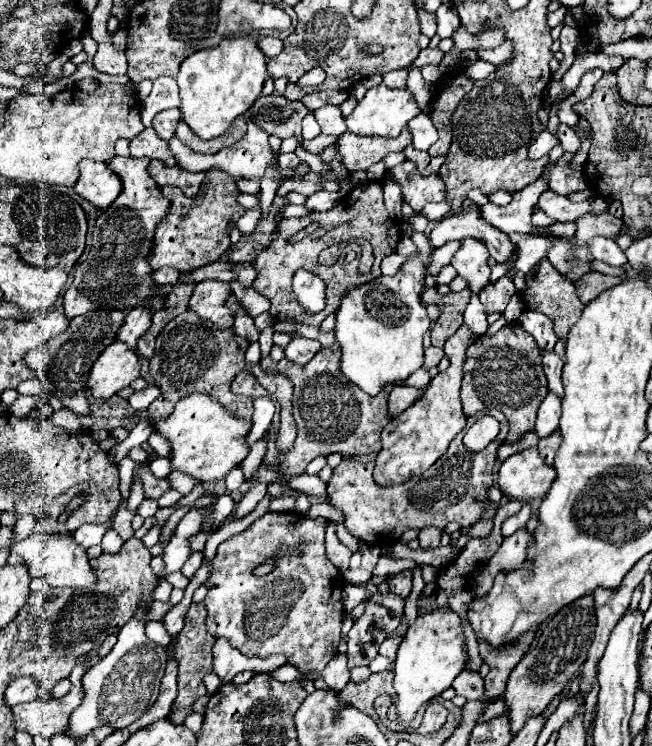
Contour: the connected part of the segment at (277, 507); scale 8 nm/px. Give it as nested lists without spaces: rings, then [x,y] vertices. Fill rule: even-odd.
[[[282,495],[274,497],[270,503],[270,511],[284,511],[284,513],[294,513],[296,509],[296,497],[292,495]]]

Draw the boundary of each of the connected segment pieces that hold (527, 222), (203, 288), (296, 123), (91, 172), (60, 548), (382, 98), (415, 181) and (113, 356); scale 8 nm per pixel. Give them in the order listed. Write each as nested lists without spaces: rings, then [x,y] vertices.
[[[546,175],[536,179],[532,185],[528,185],[522,191],[516,191],[512,195],[512,201],[506,207],[498,207],[494,203],[486,203],[482,207],[484,219],[498,227],[502,233],[530,233],[530,235],[542,235],[550,237],[546,229],[540,229],[532,223],[532,213],[534,205],[538,203],[538,197],[548,189],[546,185]]]
[[[216,279],[200,281],[192,293],[190,309],[204,317],[206,321],[220,325],[220,329],[230,329],[234,325],[234,313],[226,307],[226,299],[230,295],[232,295],[230,283]]]
[[[268,95],[256,99],[250,109],[250,119],[256,121],[268,135],[274,137],[300,137],[300,123],[310,113],[302,101],[288,101],[280,95]]]
[[[84,159],[80,163],[80,179],[76,183],[76,193],[100,209],[108,209],[122,191],[120,177],[108,167],[108,163],[98,163]]]
[[[32,533],[28,539],[14,543],[10,553],[20,555],[30,565],[30,577],[44,579],[50,587],[92,587],[96,583],[96,575],[90,569],[86,551],[68,535],[42,535]]]
[[[384,83],[378,87],[372,87],[366,91],[364,99],[356,105],[354,113],[346,117],[348,131],[356,135],[382,135],[382,137],[398,137],[404,125],[408,125],[410,119],[420,115],[422,109],[418,107],[414,95],[408,91],[408,87],[402,89],[388,89]]]
[[[404,161],[391,169],[394,181],[402,187],[404,201],[414,209],[422,211],[426,203],[432,201],[444,201],[446,199],[446,187],[440,175],[420,175],[417,167],[411,161]]]
[[[112,343],[96,359],[92,367],[88,387],[94,399],[108,399],[118,391],[126,389],[134,379],[140,377],[140,359],[124,343]]]

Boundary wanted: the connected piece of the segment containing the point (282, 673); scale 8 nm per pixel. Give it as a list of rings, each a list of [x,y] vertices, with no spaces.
[[[284,665],[284,667],[280,667],[278,671],[274,671],[274,673],[272,673],[272,677],[280,679],[280,681],[300,681],[300,683],[304,683],[304,681],[310,681],[310,679],[312,679],[310,675],[300,673],[300,671],[298,671],[296,667],[292,667],[292,665]]]

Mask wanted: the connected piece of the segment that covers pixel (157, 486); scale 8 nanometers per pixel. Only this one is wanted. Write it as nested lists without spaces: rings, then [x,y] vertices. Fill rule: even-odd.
[[[140,463],[138,467],[138,475],[144,483],[144,495],[148,499],[158,499],[160,495],[164,495],[166,491],[170,491],[170,485],[168,485],[168,479],[158,479],[152,475],[148,463]]]

